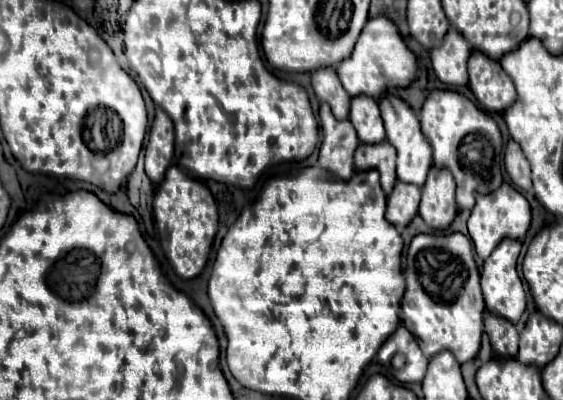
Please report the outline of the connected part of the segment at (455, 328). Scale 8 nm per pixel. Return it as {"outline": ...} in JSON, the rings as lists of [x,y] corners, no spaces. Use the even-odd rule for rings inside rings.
{"outline":[[[461,233],[451,235],[417,235],[413,237],[409,251],[407,251],[407,291],[401,299],[401,321],[403,325],[415,335],[419,347],[427,357],[433,357],[439,351],[451,351],[459,363],[475,359],[481,335],[483,335],[483,295],[479,287],[479,271],[473,259],[473,245],[471,239]]]}

